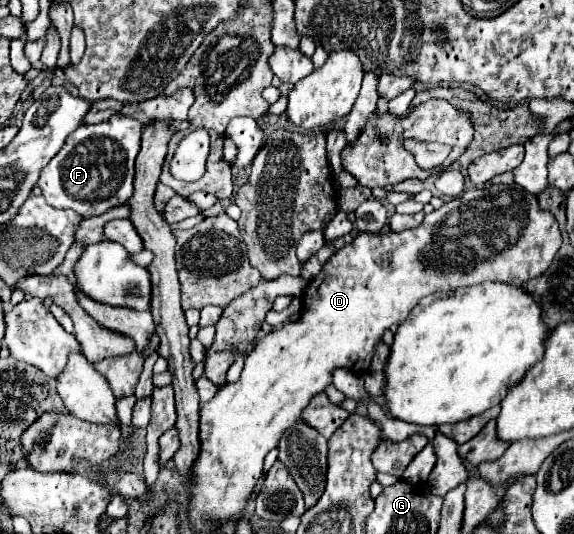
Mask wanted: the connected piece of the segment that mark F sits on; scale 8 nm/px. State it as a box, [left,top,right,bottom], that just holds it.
[38,115,142,215]

